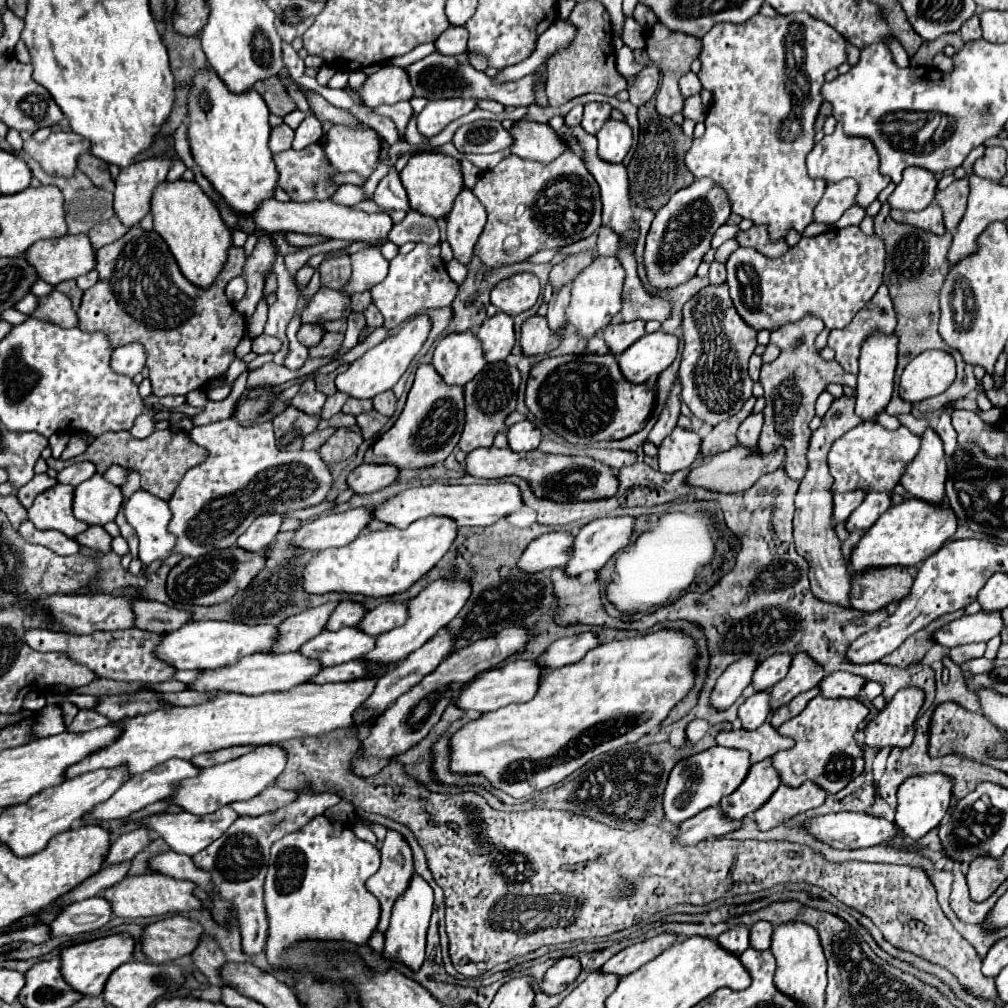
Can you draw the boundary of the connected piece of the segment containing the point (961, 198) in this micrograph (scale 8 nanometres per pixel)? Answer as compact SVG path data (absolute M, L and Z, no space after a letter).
M957 179L953 181L947 189L937 191L935 195L935 203L943 209L943 223L947 231L953 231L967 207L967 197L969 197L969 181L965 179Z

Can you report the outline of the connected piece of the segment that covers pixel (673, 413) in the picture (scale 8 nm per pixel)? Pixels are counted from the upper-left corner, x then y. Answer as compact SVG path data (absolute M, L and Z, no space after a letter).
M677 381L675 387L671 389L671 397L669 397L669 401L667 401L667 405L665 405L665 409L663 409L663 413L661 413L661 417L659 417L659 421L655 423L655 427L653 427L651 433L649 433L649 441L651 441L655 447L659 447L661 441L663 441L663 439L675 429L675 425L677 425L679 407L681 407L679 393L681 393L681 383Z

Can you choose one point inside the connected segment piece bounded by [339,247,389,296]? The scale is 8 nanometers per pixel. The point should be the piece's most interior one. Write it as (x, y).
(369, 266)

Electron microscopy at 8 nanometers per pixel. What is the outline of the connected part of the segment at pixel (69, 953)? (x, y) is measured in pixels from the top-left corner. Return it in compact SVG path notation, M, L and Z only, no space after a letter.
M117 933L117 935L87 941L87 943L71 945L61 951L61 973L63 973L65 981L79 993L85 993L89 997L99 997L103 993L103 987L105 987L109 975L119 965L123 965L131 959L133 949L135 949L135 939L127 933Z

